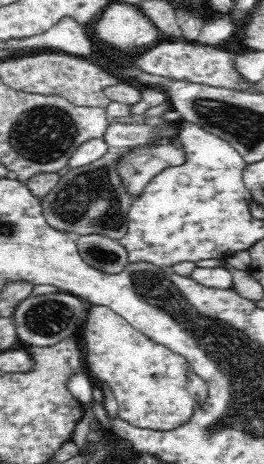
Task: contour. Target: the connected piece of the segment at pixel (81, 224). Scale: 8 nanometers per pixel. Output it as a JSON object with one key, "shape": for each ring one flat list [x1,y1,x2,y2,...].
{"shape":[[132,148,111,149,93,163,69,168,51,192,39,198,47,224,63,233,73,232,81,237,103,235,121,240,128,231,128,214,135,197,127,192,118,165,120,159,131,150]]}

